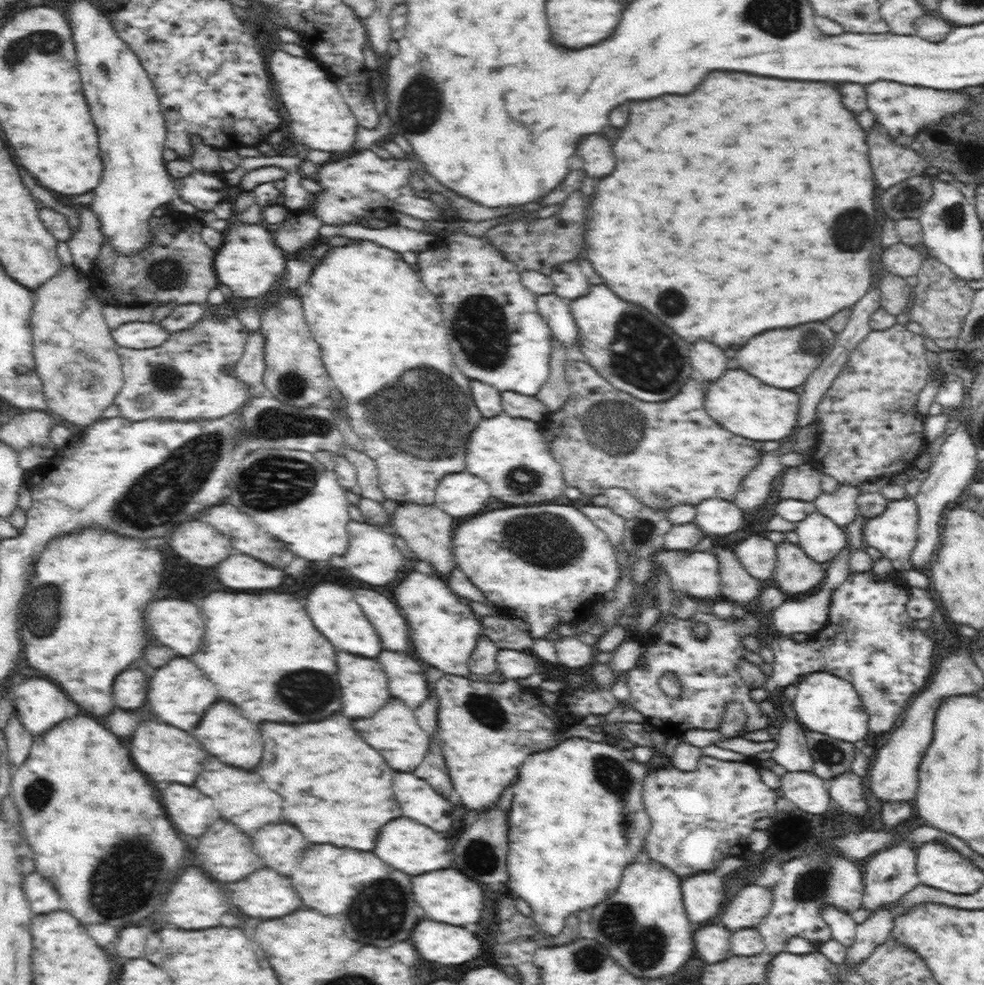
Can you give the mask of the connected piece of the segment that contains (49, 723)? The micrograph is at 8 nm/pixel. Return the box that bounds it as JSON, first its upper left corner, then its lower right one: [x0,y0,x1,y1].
[11,676,80,738]

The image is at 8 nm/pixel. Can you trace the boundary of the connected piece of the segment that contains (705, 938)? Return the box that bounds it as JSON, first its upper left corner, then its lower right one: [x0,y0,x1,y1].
[694,921,732,964]

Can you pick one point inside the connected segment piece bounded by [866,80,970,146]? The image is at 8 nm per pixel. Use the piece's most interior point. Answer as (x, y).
(905, 111)

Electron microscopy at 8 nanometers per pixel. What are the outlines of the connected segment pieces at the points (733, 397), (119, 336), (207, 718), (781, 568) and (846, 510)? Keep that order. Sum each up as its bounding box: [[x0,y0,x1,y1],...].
[[706,368,799,440],[111,321,170,348],[190,702,262,770],[774,541,825,594],[813,484,860,529]]

